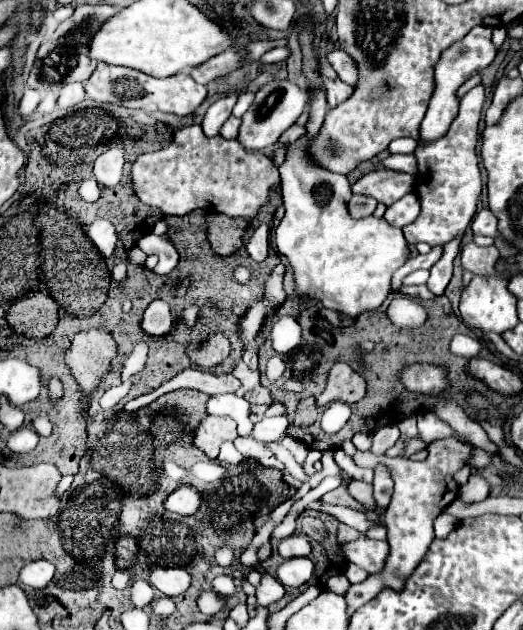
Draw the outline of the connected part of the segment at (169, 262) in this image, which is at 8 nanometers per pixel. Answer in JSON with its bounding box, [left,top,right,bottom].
[137,233,179,275]

